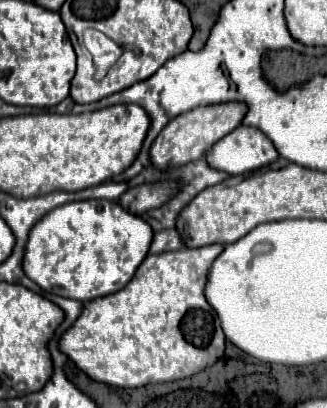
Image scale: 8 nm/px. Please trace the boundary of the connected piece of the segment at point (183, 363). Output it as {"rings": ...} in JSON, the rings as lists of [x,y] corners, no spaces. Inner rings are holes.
{"rings":[[[221,244],[203,248],[181,248],[177,252],[149,254],[137,268],[129,286],[117,294],[95,298],[83,304],[79,318],[59,340],[59,350],[75,362],[91,380],[115,388],[141,388],[157,382],[171,382],[193,376],[207,366],[213,366],[225,352],[225,334],[219,326],[215,310],[205,300],[203,288],[213,260],[221,254]]]}

